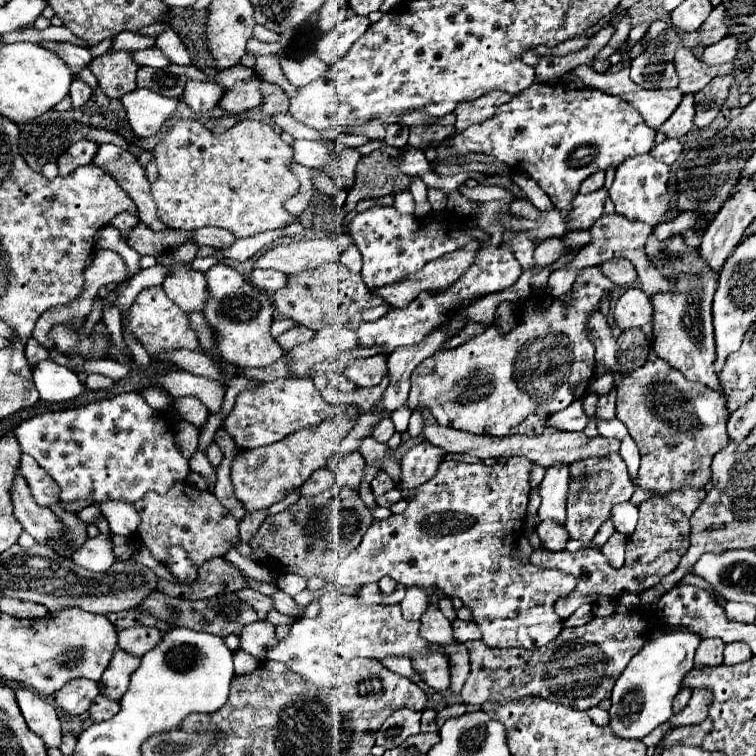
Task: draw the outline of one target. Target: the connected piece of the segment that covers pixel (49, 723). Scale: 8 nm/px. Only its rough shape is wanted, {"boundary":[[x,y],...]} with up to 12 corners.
{"boundary":[[16,689],[26,725],[46,747],[60,747],[56,709],[28,689]]}

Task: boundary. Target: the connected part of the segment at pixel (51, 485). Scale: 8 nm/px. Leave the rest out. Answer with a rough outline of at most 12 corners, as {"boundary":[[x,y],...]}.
{"boundary":[[22,453],[19,470],[38,505],[60,501],[60,487],[34,457]]}

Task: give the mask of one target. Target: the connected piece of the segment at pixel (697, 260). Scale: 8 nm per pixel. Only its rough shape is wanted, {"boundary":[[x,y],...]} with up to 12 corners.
{"boundary":[[684,237],[648,259],[676,277],[652,303],[652,349],[668,365],[720,389],[712,369],[718,273]]}

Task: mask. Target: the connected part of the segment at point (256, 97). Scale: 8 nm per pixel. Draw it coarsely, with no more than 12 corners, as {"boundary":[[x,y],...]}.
{"boundary":[[260,77],[238,83],[220,99],[226,115],[262,105]]}

